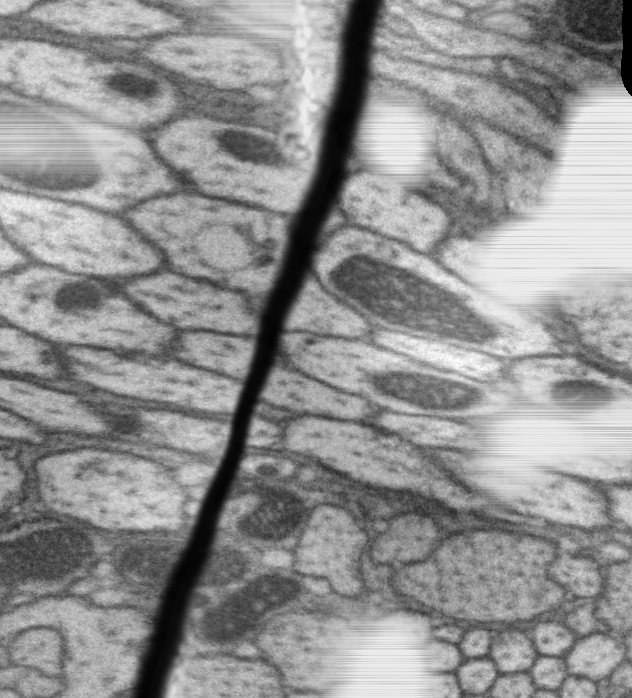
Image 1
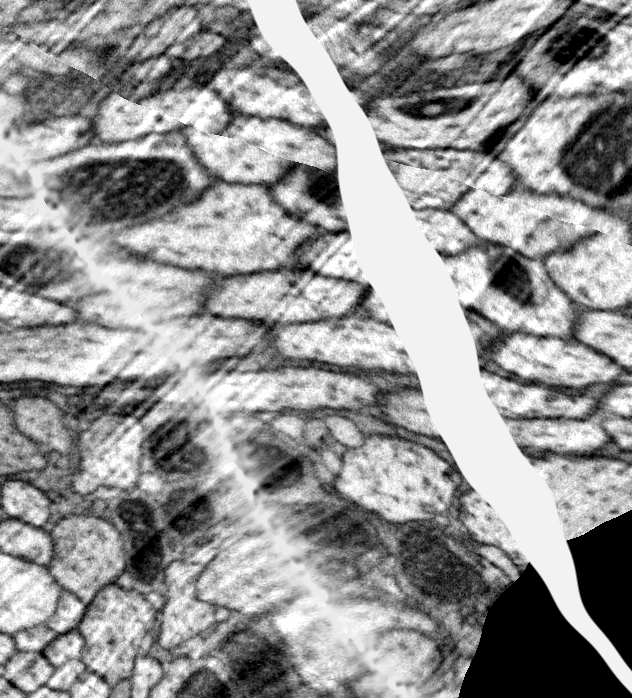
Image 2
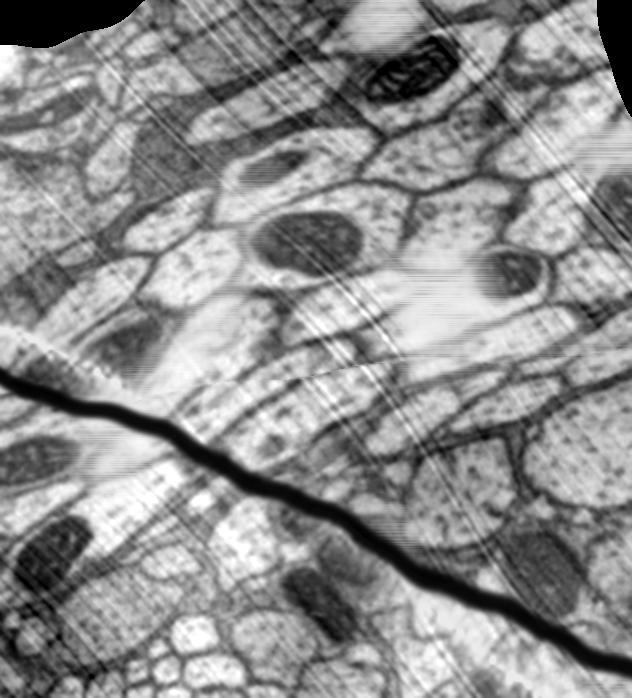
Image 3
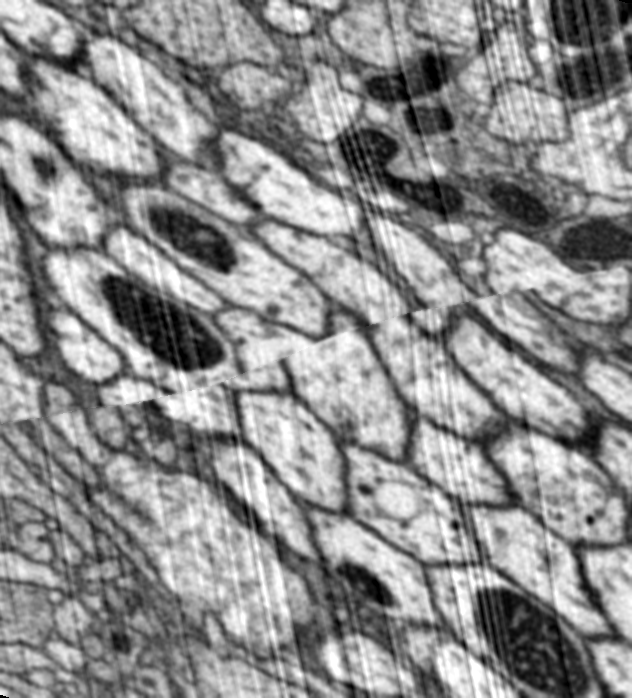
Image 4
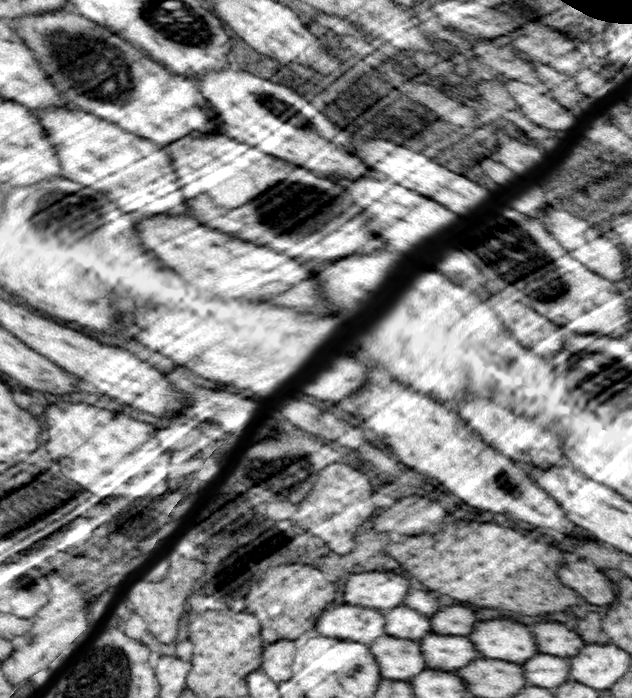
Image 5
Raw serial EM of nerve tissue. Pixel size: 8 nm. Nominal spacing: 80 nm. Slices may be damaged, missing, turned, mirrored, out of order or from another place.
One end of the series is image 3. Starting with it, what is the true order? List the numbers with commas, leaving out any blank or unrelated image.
3, 5, 2, 1, 4

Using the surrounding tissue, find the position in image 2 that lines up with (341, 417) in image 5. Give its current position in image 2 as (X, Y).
(169, 380)

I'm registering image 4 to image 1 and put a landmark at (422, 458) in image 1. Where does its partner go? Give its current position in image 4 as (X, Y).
(207, 150)

